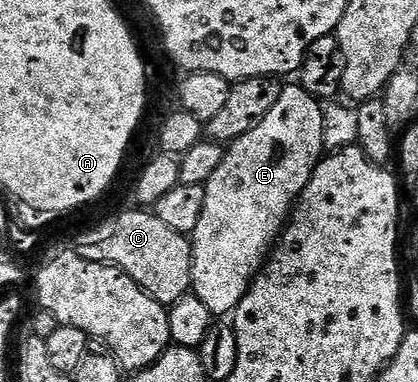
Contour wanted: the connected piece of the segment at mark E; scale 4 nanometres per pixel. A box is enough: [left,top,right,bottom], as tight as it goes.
[192,84,324,316]

